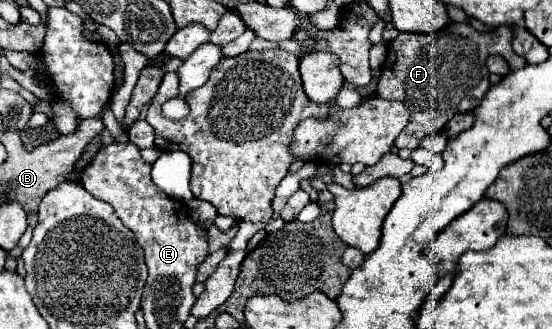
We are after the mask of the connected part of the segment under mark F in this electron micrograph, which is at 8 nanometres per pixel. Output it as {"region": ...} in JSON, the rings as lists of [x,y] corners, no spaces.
{"region":[[[453,22],[447,26],[447,30],[441,30],[437,34],[399,34],[387,50],[387,60],[385,68],[381,68],[381,76],[377,82],[377,96],[387,98],[387,100],[401,100],[411,112],[411,120],[407,128],[397,136],[395,148],[417,148],[429,134],[441,132],[445,124],[455,116],[455,114],[465,114],[475,110],[483,96],[489,90],[489,70],[485,66],[485,60],[489,54],[501,54],[511,62],[511,68],[521,68],[525,66],[525,58],[517,56],[511,48],[511,28],[509,26],[499,26],[493,32],[477,32],[469,24],[459,24]]]}

